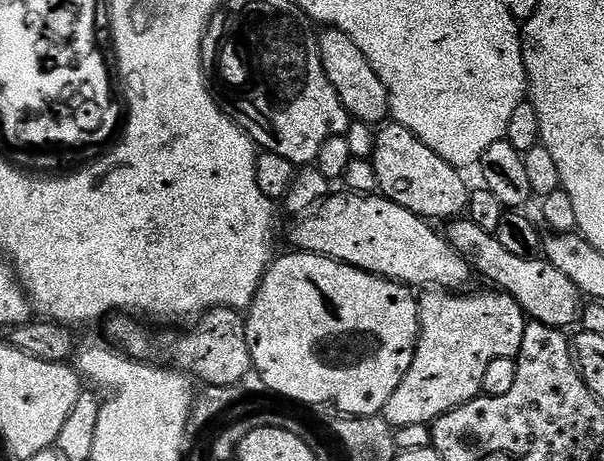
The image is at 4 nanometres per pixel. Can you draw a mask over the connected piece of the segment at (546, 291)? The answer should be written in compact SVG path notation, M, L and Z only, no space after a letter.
M466 217L452 219L446 224L446 239L459 256L470 265L472 272L484 275L492 288L498 289L504 295L513 297L517 305L521 305L523 314L528 320L544 323L550 327L560 329L570 328L570 323L580 318L581 296L579 291L558 269L545 258L526 259L517 257L501 245L501 241L492 232L481 229L481 225L473 225L473 221Z

